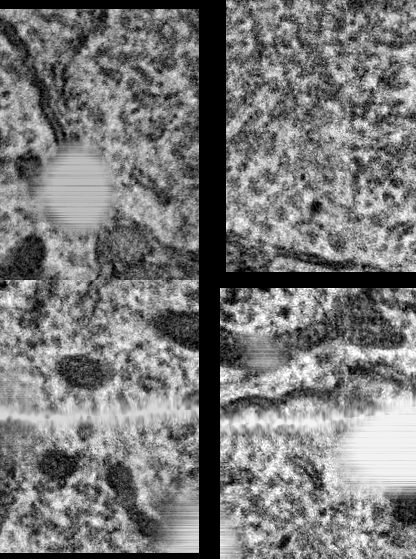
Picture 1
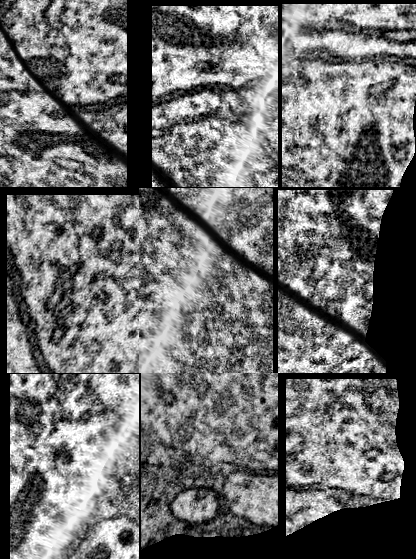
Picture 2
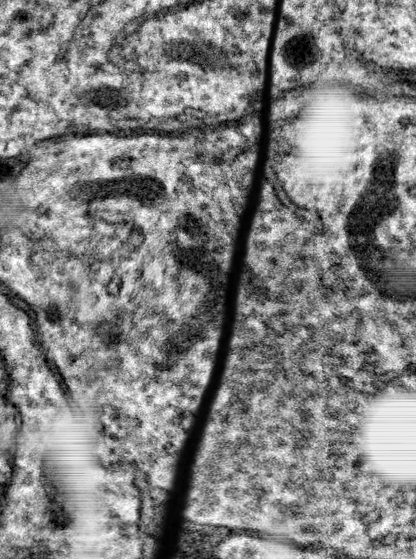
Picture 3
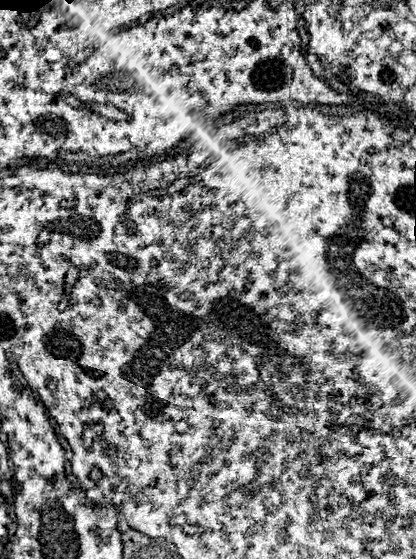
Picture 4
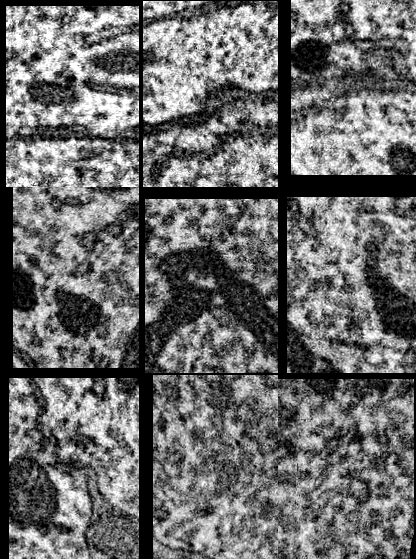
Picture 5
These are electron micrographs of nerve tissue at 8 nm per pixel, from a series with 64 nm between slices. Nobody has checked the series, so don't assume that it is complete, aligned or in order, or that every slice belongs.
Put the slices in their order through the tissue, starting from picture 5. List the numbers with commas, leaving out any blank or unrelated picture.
5, 4, 3, 2, 1

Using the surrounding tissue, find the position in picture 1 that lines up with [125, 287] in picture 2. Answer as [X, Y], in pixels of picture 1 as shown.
[130, 65]

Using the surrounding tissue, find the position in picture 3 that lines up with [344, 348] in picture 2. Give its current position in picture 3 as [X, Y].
[361, 408]

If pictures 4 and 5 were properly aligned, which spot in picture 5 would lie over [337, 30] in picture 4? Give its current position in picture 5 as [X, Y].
[391, 18]

